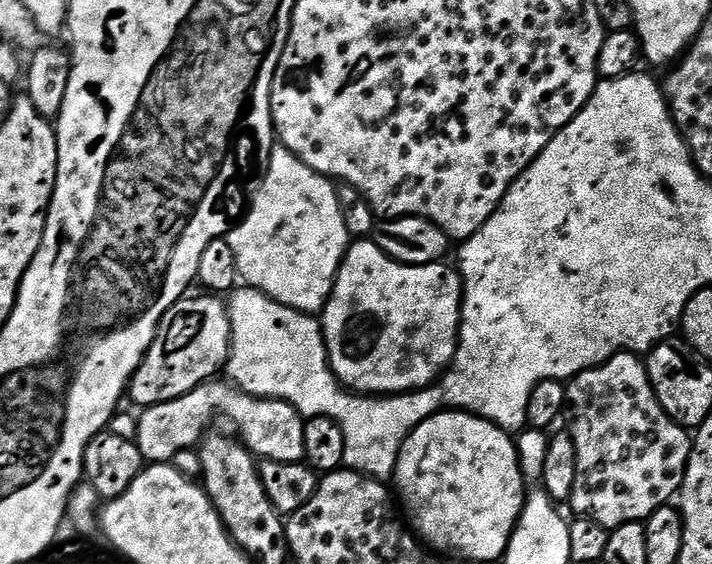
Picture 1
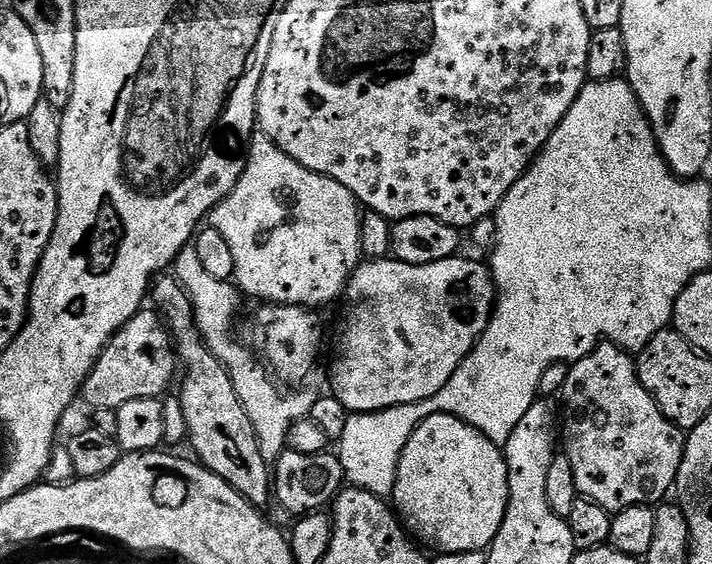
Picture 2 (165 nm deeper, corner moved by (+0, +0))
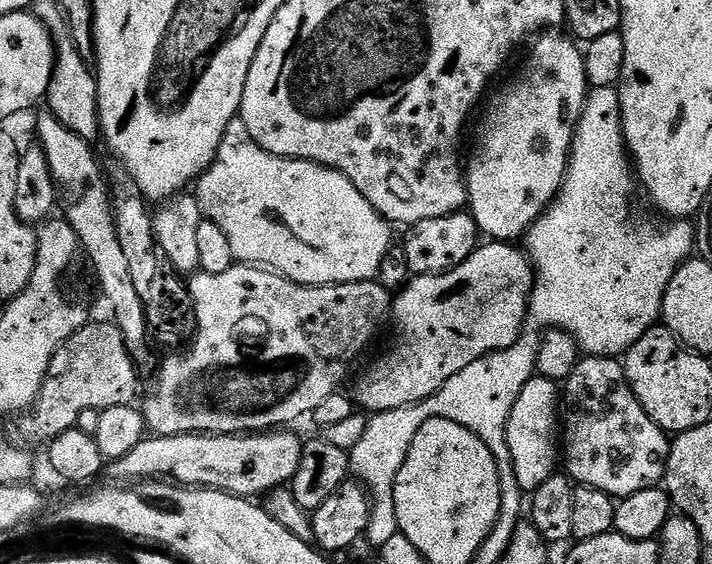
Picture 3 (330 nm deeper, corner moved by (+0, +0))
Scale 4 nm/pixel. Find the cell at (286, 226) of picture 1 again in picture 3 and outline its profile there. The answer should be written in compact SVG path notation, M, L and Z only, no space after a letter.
M239 118L226 126L226 134L216 151L216 161L194 184L196 205L203 219L214 222L230 241L237 261L280 273L299 284L345 284L376 280L382 258L394 247L393 225L358 194L358 186L338 170L309 160L287 160L271 156L258 146Z

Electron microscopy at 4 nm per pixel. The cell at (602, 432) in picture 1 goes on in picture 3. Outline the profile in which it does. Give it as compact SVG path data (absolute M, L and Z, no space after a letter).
M585 355L578 361L570 378L562 384L562 464L568 467L567 475L577 485L602 490L613 498L655 488L664 479L669 447L669 433L660 429L650 414L642 410L642 402L638 402L619 359Z

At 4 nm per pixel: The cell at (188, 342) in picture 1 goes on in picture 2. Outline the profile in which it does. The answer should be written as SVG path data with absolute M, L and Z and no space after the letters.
M148 311L134 314L102 350L82 389L82 400L89 404L89 409L118 409L126 406L126 402L154 400L168 392L172 375L178 372L176 349L163 319L155 311Z

